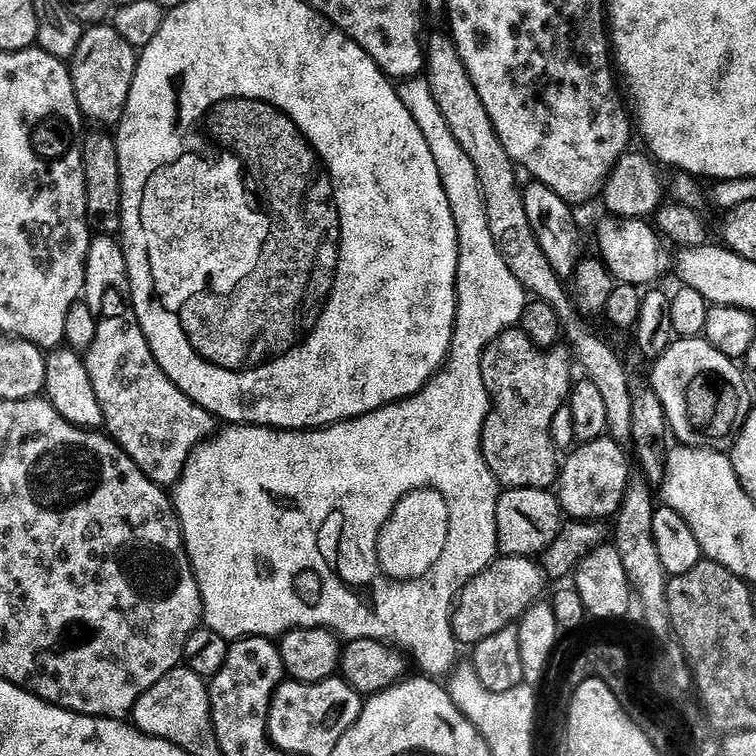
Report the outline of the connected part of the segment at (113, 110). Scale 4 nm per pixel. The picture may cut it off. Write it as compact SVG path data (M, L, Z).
M101 22L84 33L78 50L72 55L70 71L74 82L74 94L85 121L96 124L119 125L124 117L126 102L136 73L137 49L119 34L118 30Z

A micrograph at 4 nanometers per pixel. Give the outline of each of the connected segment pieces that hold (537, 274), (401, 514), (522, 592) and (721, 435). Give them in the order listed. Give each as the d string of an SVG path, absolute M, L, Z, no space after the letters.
M451 35L436 36L426 44L426 79L436 95L438 106L446 118L452 133L464 150L470 154L475 169L478 170L480 195L484 197L484 209L488 215L486 231L489 232L491 243L502 254L506 266L514 278L537 301L546 303L560 319L563 339L568 339L567 347L574 357L575 363L584 367L587 379L593 388L598 390L602 402L606 402L606 418L611 439L627 441L632 435L632 409L634 393L628 381L628 372L620 361L620 356L584 321L585 313L578 307L577 301L568 297L565 281L554 274L554 270L542 254L542 246L538 246L538 238L534 238L534 230L530 218L526 216L522 183L516 177L518 166L506 154L506 146L498 138L498 130L494 130L494 122L490 122L490 114L486 114L486 106L482 106L482 98L478 98L478 90L462 62L456 49L456 42Z
M430 487L416 489L395 505L390 519L380 529L376 545L380 568L398 582L423 579L442 556L448 534L449 504L443 494Z
M501 555L493 560L491 566L474 577L456 598L456 607L452 610L452 629L457 641L461 645L474 646L482 642L482 638L490 638L490 634L498 634L498 630L513 627L520 617L526 614L526 610L530 610L530 606L541 603L543 596L540 595L543 594L547 584L550 584L549 573L533 557Z
M676 338L660 356L652 368L651 391L656 392L665 408L665 418L671 428L671 435L681 445L689 448L731 449L736 437L744 428L746 418L754 411L752 392L748 389L745 369L735 359L727 357L705 338Z

